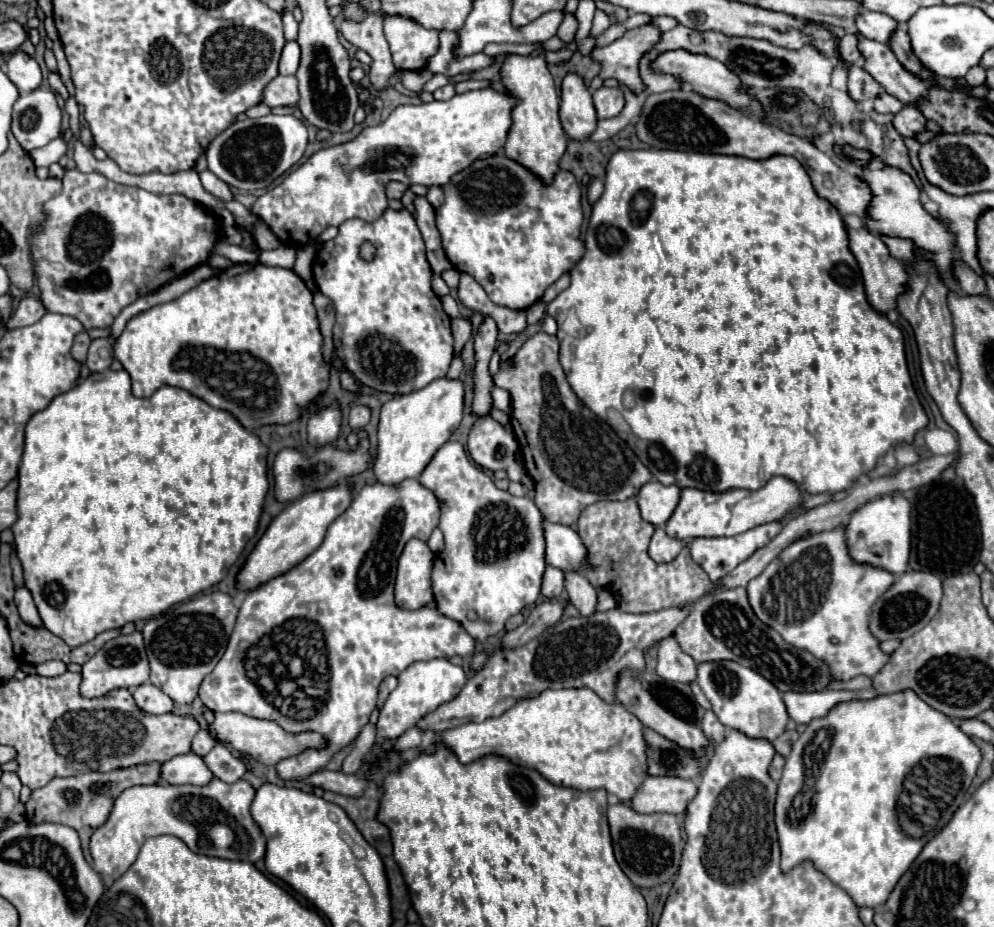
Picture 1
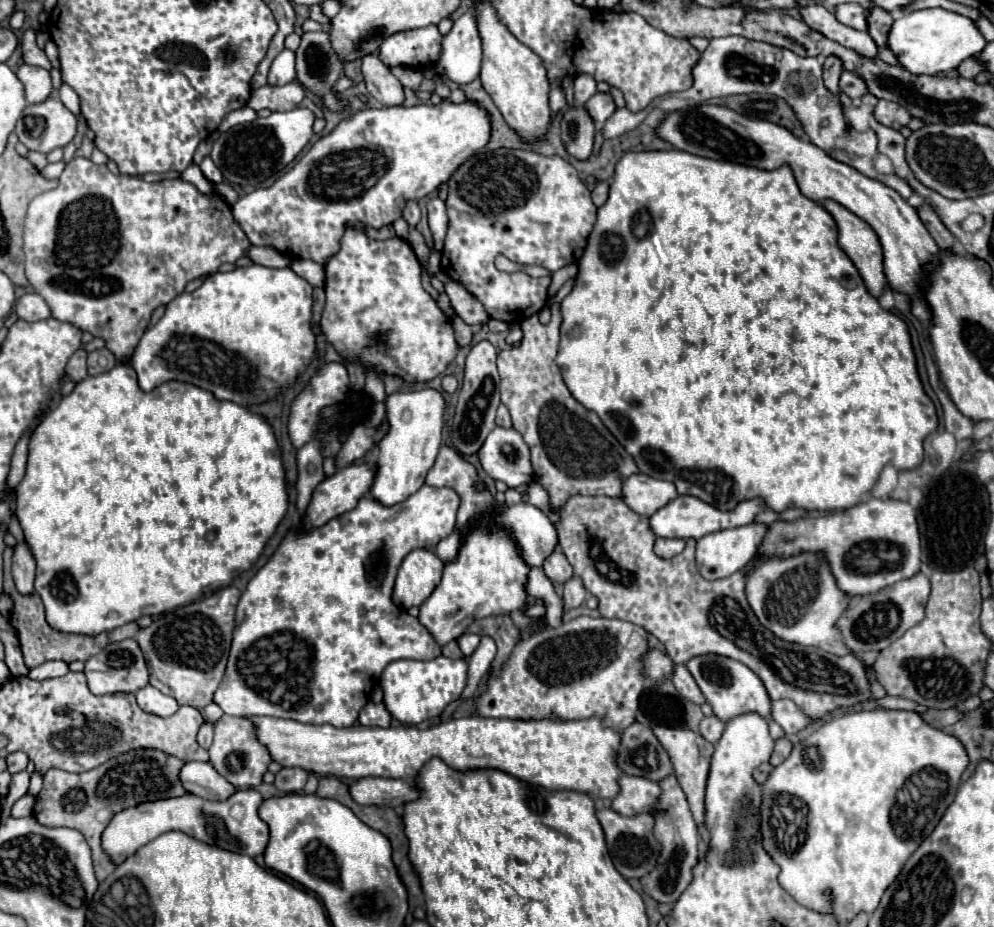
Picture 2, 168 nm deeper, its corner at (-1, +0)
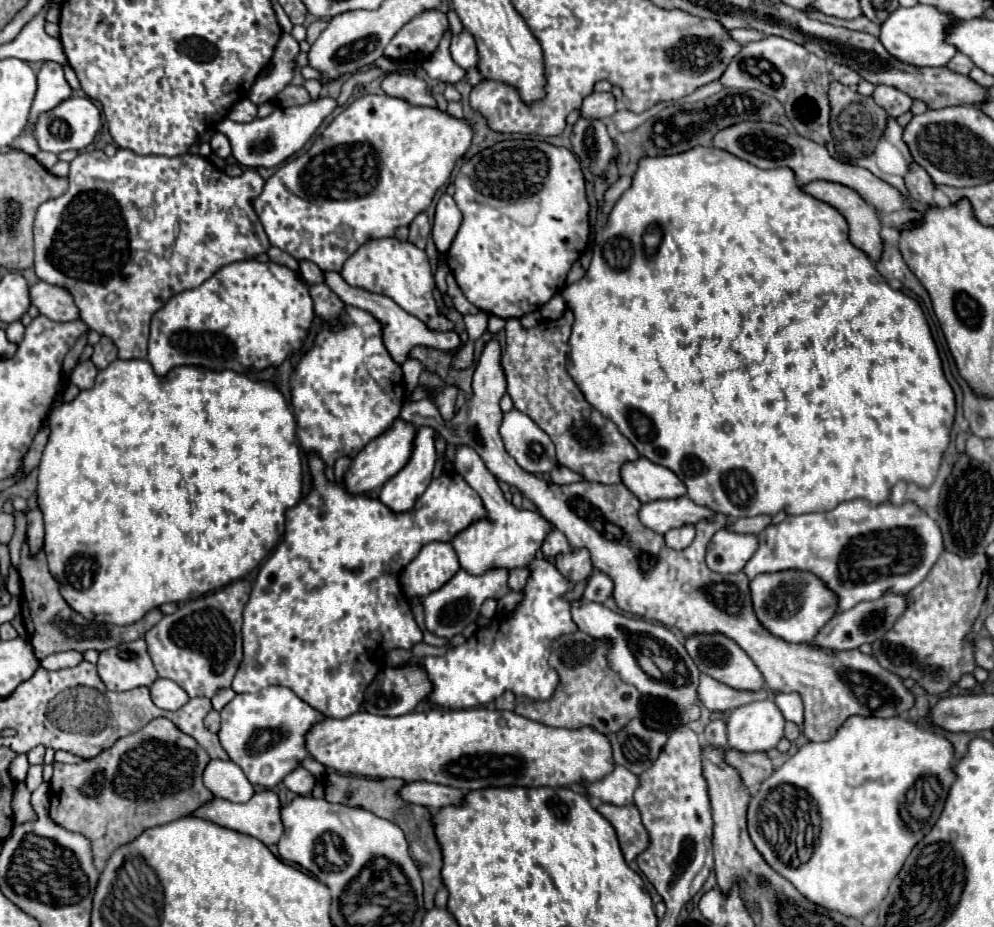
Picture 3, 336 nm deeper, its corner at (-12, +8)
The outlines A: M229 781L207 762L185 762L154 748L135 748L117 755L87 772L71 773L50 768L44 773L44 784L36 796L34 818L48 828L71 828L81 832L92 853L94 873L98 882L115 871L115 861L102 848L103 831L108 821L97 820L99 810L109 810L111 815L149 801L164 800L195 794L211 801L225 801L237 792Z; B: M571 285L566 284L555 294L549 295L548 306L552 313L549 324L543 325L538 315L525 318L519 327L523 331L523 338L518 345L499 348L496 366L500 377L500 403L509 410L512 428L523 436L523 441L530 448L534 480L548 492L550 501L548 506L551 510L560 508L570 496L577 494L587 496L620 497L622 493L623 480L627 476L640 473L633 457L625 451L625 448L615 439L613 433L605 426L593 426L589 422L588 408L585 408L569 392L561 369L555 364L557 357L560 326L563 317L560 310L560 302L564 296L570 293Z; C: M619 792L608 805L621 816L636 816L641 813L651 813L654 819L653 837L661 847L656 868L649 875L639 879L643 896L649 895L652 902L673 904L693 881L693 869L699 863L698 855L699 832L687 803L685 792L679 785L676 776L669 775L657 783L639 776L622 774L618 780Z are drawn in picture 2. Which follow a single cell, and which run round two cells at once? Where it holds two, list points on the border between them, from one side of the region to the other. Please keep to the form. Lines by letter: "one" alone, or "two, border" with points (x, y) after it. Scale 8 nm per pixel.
A: two, border (186, 762), (179, 771), (179, 779), (187, 793)
B: one
C: two, border (655, 783), (660, 789), (660, 794), (652, 806), (651, 812)

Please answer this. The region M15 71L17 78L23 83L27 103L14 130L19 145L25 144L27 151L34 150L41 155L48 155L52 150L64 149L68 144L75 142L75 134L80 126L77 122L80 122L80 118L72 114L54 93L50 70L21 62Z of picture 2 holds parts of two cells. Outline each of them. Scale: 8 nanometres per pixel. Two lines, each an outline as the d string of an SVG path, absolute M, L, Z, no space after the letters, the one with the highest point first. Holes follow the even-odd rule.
M21 62L15 71L17 78L23 83L28 105L44 102L55 94L50 70L38 65Z
M54 94L39 104L26 105L21 113L14 130L18 138L19 145L25 144L25 150L48 155L57 148L64 149L68 144L75 142L75 137L79 129L80 118L72 114L69 109L63 105L60 98Z

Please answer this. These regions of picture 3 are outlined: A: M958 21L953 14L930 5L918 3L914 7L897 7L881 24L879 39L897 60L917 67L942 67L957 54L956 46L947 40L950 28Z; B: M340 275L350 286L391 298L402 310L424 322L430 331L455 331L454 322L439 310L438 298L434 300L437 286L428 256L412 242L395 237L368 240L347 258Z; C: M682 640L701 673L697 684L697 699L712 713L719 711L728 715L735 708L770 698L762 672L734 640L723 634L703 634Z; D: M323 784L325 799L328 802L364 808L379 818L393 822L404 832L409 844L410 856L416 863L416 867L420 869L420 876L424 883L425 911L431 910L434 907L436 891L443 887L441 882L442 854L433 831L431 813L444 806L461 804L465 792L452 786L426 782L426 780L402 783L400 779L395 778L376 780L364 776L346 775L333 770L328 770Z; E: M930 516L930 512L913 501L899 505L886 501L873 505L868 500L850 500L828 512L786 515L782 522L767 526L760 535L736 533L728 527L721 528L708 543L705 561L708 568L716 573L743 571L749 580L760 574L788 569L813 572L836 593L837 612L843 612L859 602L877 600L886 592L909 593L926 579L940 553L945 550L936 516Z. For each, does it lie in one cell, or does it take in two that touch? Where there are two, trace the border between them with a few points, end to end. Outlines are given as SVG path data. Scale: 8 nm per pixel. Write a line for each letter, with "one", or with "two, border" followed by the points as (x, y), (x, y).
A: one
B: one
C: two, border (701, 673), (705, 673), (713, 679), (717, 679), (737, 690), (766, 690)
D: two, border (402, 783), (397, 789), (397, 793), (406, 801), (424, 805), (431, 812)
E: two, border (759, 535), (757, 547), (743, 566), (743, 570)

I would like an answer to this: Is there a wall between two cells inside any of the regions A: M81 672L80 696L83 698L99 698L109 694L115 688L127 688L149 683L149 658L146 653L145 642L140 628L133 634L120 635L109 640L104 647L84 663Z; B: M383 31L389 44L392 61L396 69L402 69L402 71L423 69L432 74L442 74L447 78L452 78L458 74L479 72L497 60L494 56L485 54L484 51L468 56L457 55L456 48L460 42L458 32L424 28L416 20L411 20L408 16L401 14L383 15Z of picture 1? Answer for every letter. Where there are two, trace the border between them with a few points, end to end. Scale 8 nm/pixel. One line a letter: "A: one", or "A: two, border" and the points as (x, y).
A: one
B: two, border (439, 31), (437, 49), (424, 62), (423, 68)

